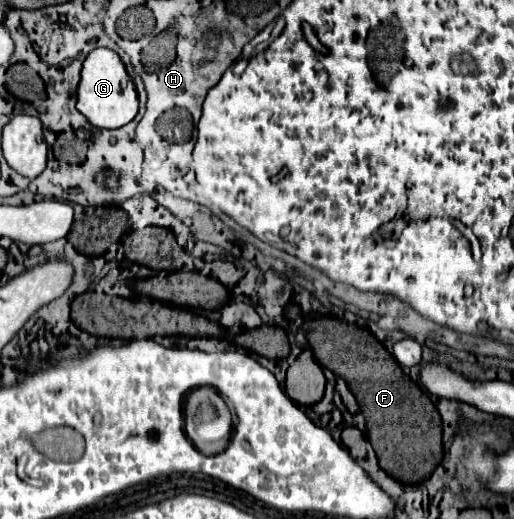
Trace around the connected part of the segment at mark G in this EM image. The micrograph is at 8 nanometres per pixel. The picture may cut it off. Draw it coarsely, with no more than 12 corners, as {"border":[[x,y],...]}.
{"border":[[85,58],[77,110],[97,128],[119,128],[139,110],[121,58]]}

